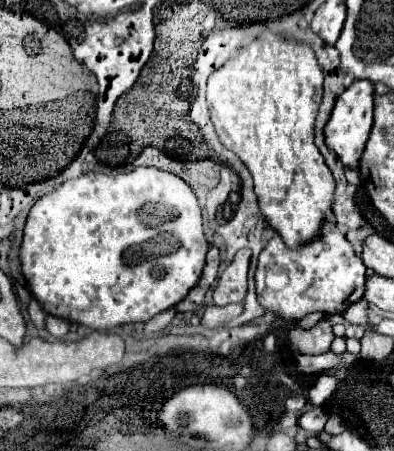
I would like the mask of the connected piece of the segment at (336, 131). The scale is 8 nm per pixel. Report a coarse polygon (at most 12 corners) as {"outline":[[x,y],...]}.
{"outline":[[373,83],[337,99],[325,143],[357,167],[373,125]]}

